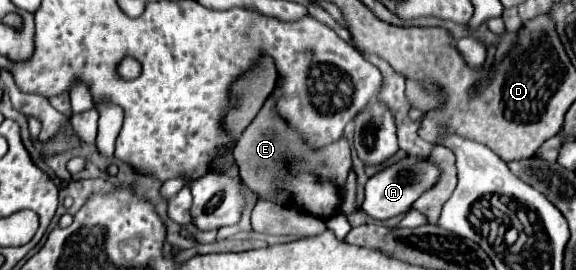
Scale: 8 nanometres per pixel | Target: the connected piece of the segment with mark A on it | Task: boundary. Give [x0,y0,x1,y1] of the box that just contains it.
[363,157,439,221]

